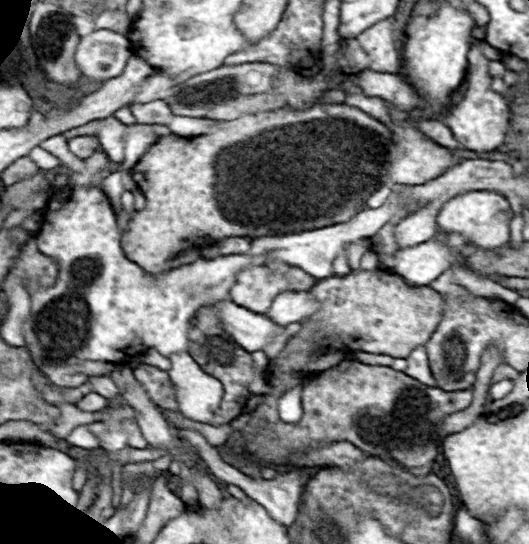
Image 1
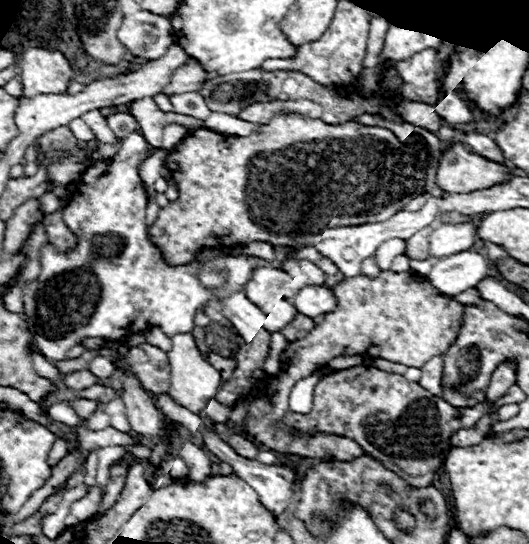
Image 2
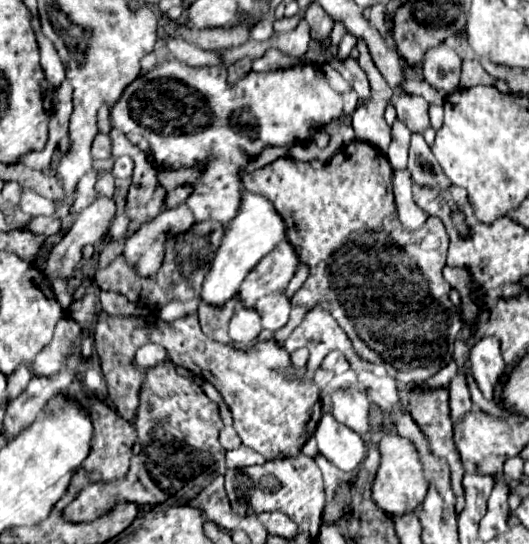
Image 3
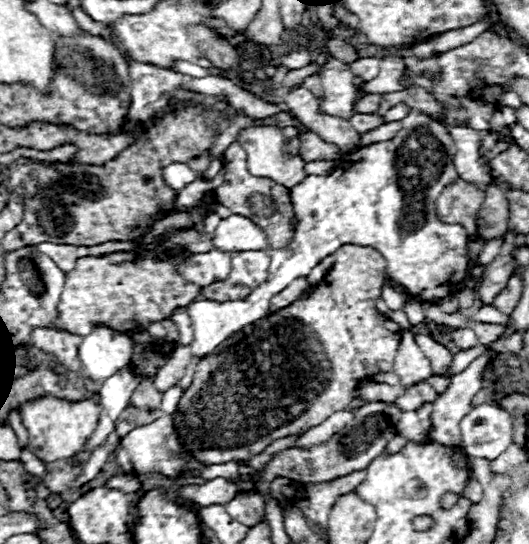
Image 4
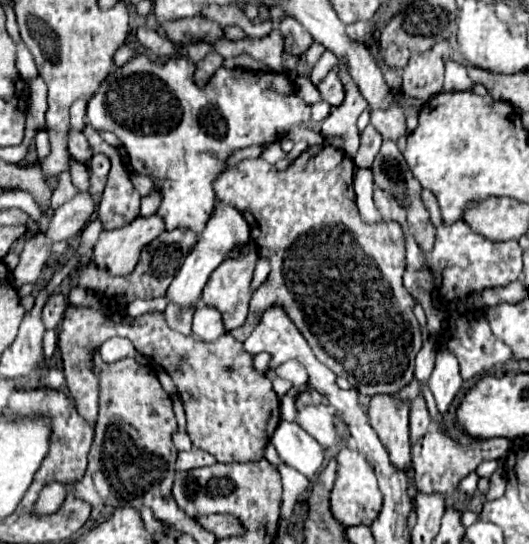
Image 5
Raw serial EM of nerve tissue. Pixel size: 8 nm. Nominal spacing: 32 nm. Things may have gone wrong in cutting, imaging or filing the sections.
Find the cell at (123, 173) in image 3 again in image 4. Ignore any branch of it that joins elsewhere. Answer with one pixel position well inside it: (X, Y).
(364, 122)

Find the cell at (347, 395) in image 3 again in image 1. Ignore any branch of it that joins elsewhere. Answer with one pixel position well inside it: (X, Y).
(419, 227)

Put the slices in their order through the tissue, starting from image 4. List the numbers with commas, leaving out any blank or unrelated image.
4, 1, 2, 5, 3

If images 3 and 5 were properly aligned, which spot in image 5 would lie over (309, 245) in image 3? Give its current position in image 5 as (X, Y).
(269, 245)

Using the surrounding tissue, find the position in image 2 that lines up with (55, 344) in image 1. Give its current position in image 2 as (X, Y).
(55, 315)

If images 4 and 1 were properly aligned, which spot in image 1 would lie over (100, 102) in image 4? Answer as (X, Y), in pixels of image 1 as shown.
(327, 498)

